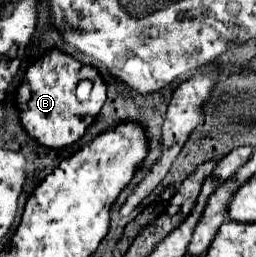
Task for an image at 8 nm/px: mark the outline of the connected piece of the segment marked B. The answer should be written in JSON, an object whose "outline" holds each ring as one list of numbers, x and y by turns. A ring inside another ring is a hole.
{"outline":[[52,49,46,55,42,55,28,71,24,81,18,87,16,103,20,107,20,121,24,129,30,133,34,141,40,145,58,149,68,147,76,143,86,127,94,121,94,117,100,113,104,101,106,101,106,81,104,77,90,65,82,65,74,57],[82,79,92,81,92,97,86,103,80,103,76,99,76,87]]}

